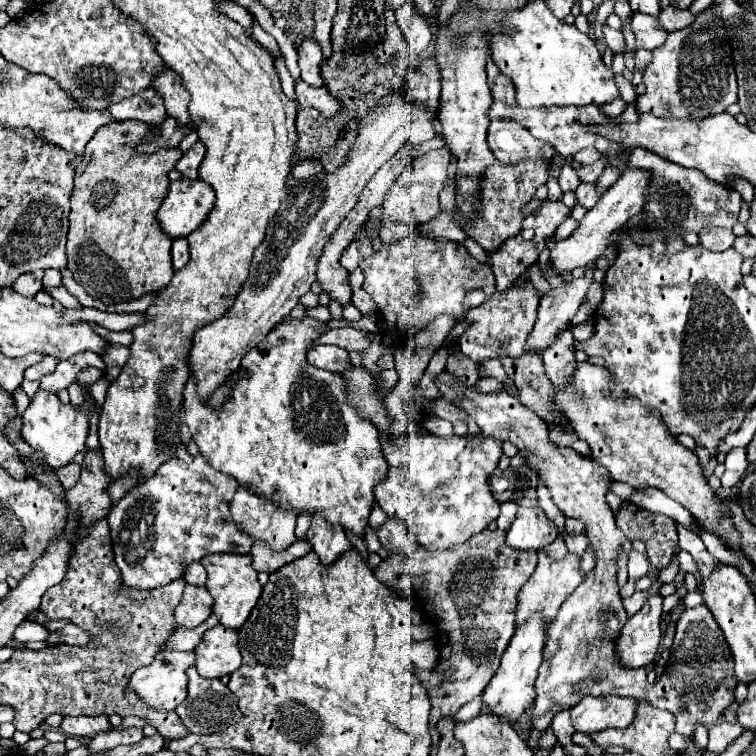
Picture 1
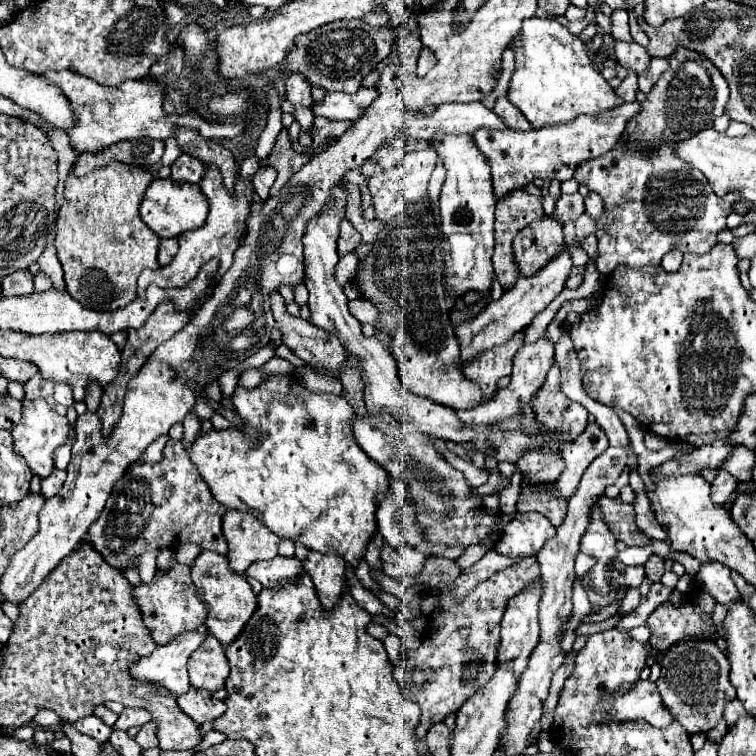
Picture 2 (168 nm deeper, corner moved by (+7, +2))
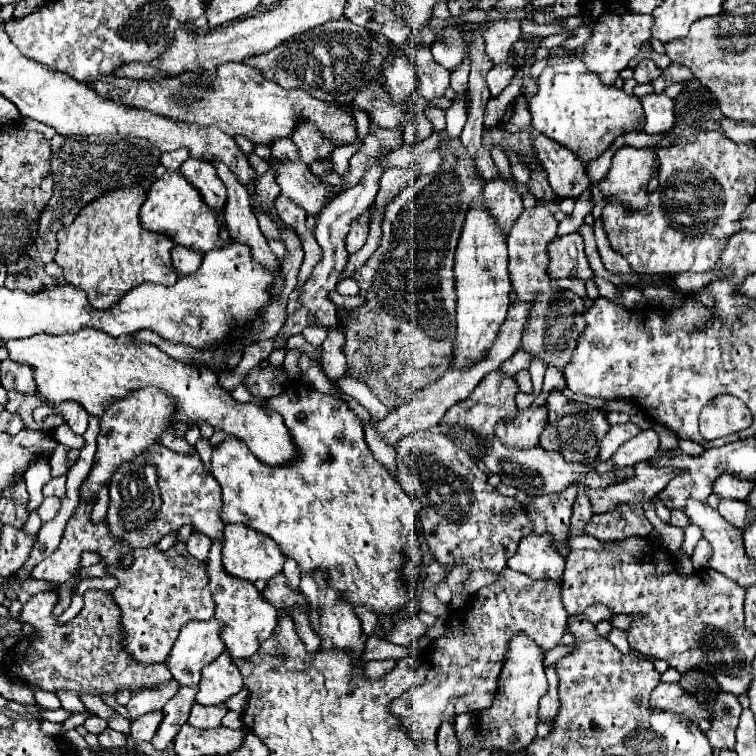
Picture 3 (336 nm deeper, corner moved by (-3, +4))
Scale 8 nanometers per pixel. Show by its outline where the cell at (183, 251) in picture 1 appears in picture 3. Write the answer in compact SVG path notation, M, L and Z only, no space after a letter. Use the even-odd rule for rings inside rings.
M173 246L171 260L173 260L173 266L175 266L175 270L179 274L191 274L191 272L195 272L199 268L201 254L195 252L195 250L183 248L183 246Z

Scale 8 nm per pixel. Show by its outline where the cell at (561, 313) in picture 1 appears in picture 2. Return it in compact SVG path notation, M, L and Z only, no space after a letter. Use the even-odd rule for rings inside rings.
M543 334L533 344L523 344L513 358L513 372L511 372L509 386L497 392L493 400L487 402L485 406L479 406L473 410L457 410L459 420L465 424L487 424L487 422L497 422L501 418L507 418L509 414L517 414L517 410L523 410L525 404L531 402L533 394L539 390L541 382L545 380L545 374L551 368L551 364L553 364L553 342L547 338L547 334Z

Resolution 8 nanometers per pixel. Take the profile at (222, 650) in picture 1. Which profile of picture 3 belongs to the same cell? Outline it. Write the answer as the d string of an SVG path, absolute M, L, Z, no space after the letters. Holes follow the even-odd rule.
M223 652L223 656L215 660L215 664L209 664L207 668L203 668L195 702L203 706L219 706L219 704L225 704L241 688L243 688L241 674L233 664L231 656Z

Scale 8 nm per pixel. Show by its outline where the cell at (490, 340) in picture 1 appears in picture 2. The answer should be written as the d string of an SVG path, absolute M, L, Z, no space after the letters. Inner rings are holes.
M521 330L521 332L513 334L505 344L477 354L473 360L465 362L463 374L467 378L473 378L475 382L479 382L479 386L481 386L481 390L485 390L485 394L493 394L499 378L511 374L513 354L523 346L523 338L525 338L525 332Z

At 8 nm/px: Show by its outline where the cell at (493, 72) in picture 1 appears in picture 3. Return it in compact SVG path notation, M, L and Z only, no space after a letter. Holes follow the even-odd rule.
M533 132L533 136L553 190L561 198L577 200L581 192L585 192L591 186L585 164L577 156L573 156L573 152L567 152L567 148L555 144L553 140L547 140L537 132Z

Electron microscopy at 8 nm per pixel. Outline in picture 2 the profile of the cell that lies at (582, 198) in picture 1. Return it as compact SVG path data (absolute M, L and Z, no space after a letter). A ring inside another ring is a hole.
M579 192L569 194L569 196L565 196L565 194L559 196L555 214L557 214L557 218L561 218L561 222L577 220L583 212L585 212L585 204L583 204L583 196Z

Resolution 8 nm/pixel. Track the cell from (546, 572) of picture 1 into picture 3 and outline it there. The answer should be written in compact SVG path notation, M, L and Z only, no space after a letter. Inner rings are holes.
M517 634L507 652L507 662L499 676L499 690L493 698L493 706L483 710L479 726L489 730L489 738L481 744L487 750L499 750L505 754L525 752L527 746L537 738L539 724L539 700L547 694L547 678L543 670L543 650L523 634Z

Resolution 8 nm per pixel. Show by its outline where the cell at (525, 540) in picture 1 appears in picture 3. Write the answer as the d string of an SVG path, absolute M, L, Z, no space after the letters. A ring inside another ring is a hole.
M533 532L531 536L525 536L519 542L519 548L517 548L515 556L507 562L507 566L511 570L519 570L519 572L531 576L533 580L549 578L549 580L561 584L565 558L559 556L559 552L555 552L555 548L551 548L551 544L547 544L547 536L539 536Z

